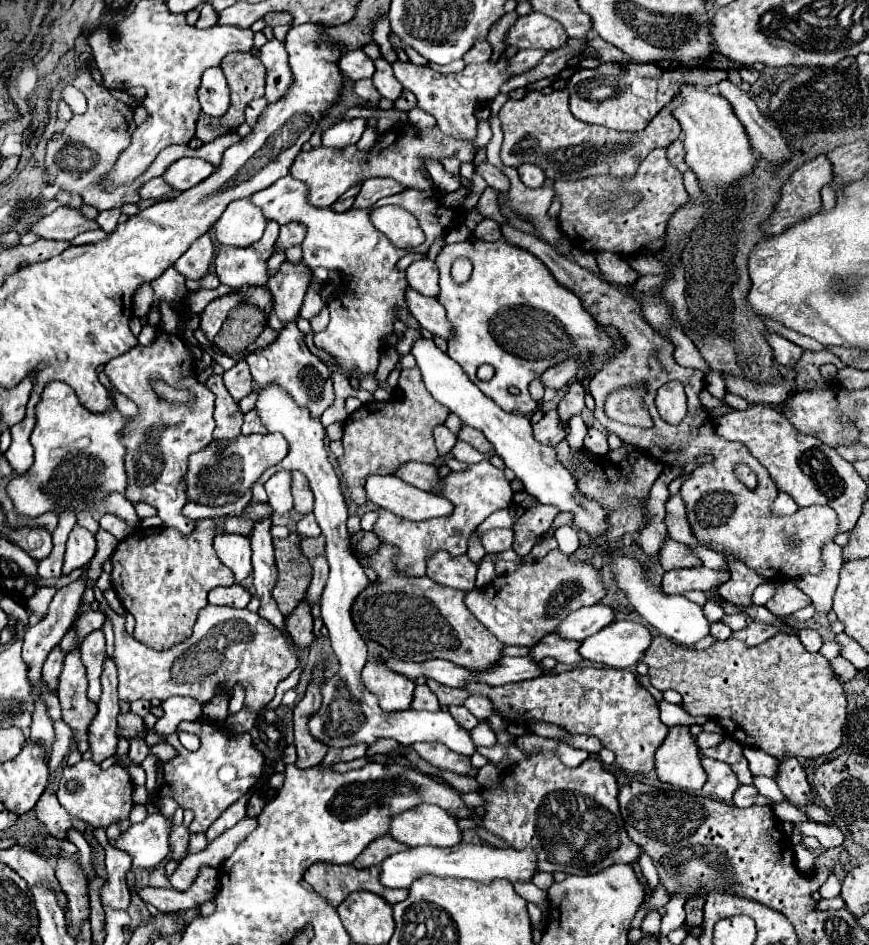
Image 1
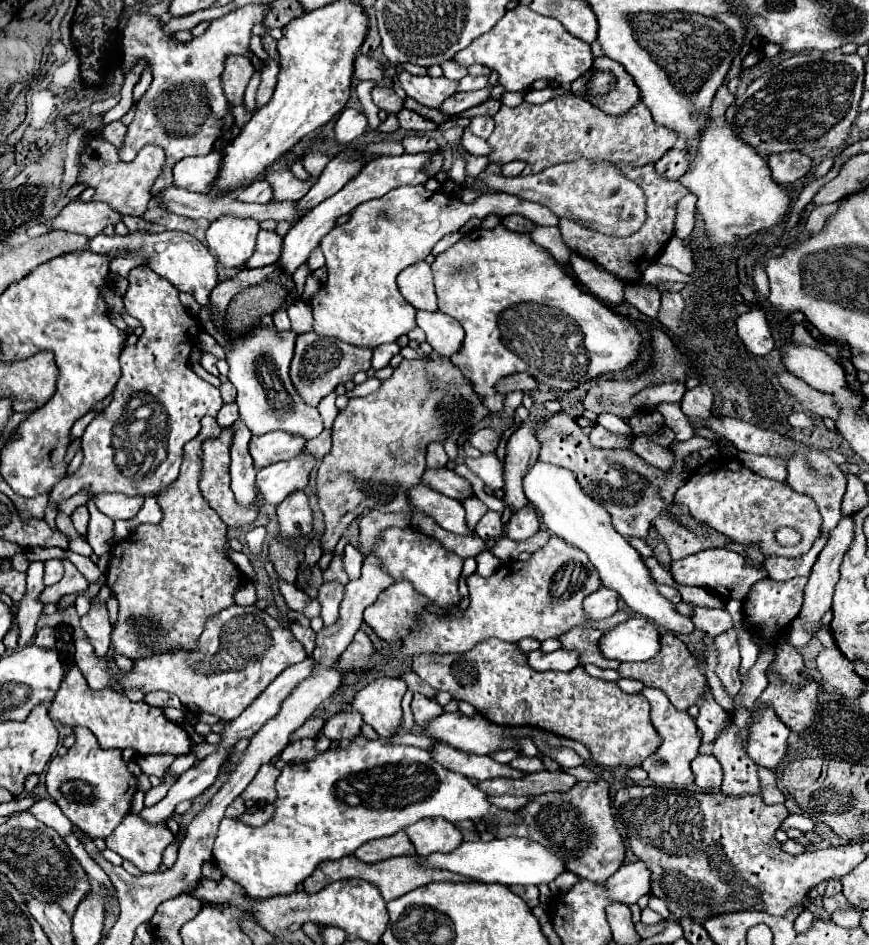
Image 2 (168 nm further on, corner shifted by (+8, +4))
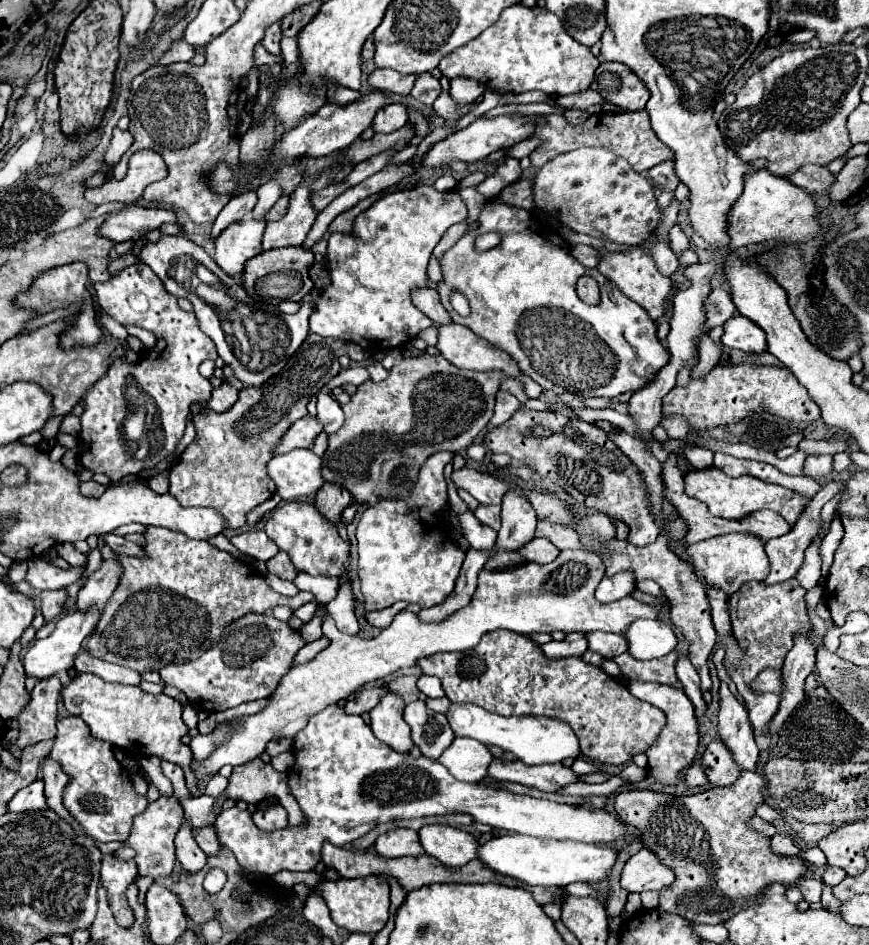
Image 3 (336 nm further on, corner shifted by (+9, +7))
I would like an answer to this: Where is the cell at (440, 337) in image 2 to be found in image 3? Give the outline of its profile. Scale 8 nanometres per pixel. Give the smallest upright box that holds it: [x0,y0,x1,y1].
[437,323,541,399]

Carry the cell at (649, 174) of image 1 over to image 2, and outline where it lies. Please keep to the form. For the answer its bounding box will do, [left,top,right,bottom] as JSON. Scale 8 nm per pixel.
[558,162,688,284]

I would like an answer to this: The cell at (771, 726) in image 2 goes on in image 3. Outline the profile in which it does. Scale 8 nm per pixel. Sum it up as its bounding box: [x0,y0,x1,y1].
[737,683,779,735]

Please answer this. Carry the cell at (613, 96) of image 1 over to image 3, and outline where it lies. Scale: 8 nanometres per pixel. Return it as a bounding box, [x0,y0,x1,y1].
[591,63,649,111]

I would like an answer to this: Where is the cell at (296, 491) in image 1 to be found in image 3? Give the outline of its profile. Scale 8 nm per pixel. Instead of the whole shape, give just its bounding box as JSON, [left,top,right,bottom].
[265,501,351,577]

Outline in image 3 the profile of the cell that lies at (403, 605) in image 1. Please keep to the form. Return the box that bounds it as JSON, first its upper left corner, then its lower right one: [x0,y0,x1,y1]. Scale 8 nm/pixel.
[421,631,663,765]

